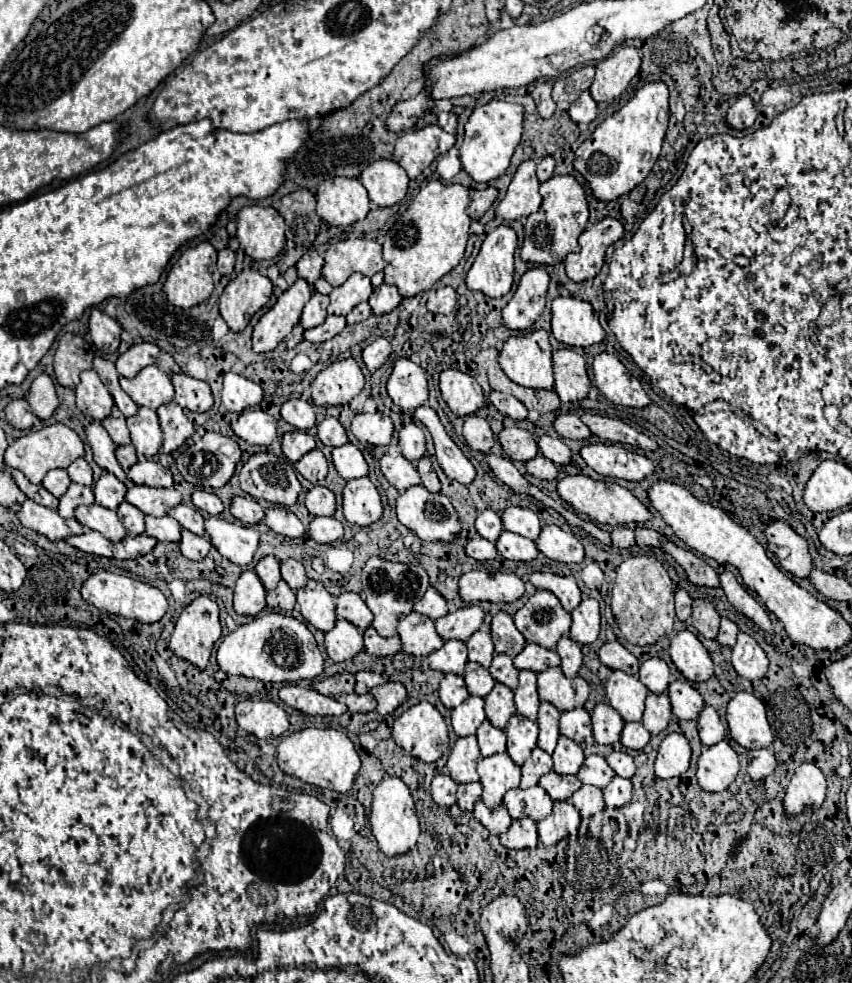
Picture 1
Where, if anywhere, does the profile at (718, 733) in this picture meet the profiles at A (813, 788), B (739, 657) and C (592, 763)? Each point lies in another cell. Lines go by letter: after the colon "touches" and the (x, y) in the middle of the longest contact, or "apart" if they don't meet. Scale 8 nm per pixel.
A: apart
B: apart
C: apart

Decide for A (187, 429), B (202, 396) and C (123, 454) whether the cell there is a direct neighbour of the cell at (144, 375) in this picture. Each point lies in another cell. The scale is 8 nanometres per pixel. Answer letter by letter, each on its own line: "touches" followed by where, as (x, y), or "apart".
A: touches (164, 403)
B: touches (172, 386)
C: apart

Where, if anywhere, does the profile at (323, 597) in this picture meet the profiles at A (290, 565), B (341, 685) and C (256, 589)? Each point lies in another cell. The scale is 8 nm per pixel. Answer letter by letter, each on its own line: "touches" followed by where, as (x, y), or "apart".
A: touches (303, 586)
B: apart
C: apart

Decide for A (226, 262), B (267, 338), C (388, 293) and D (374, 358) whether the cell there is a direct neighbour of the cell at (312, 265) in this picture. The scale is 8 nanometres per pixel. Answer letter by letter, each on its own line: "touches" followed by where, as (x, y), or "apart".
A: apart
B: touches (305, 278)
C: apart
D: apart

